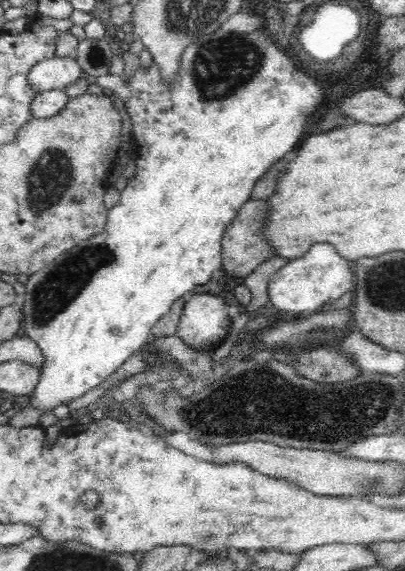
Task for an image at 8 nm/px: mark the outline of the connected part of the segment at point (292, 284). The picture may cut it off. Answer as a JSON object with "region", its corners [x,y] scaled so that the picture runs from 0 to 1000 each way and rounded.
{"region":[[[780,426],[751,447],[714,454],[667,485],[664,525],[691,545],[768,548],[805,539],[854,511],[869,510],[874,496],[862,455],[847,454],[815,427]]]}

